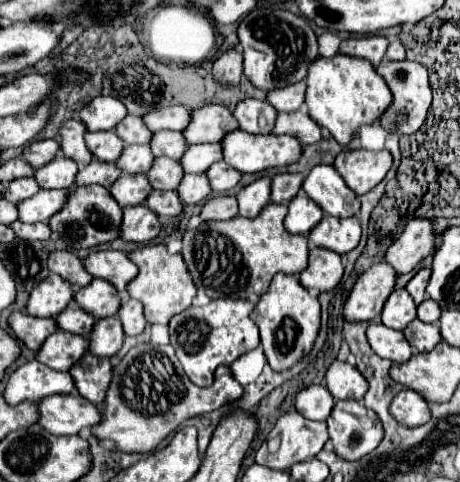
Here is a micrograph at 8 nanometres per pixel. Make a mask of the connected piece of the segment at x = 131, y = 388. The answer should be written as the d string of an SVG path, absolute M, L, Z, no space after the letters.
M138 343L112 367L112 383L108 383L102 421L92 427L92 435L100 441L112 441L122 453L148 453L166 435L174 433L184 419L210 413L240 397L242 385L232 377L230 367L218 367L214 383L210 387L198 387L184 375L170 345L156 347L152 343Z

